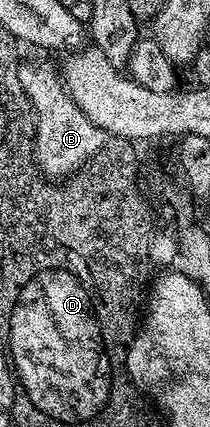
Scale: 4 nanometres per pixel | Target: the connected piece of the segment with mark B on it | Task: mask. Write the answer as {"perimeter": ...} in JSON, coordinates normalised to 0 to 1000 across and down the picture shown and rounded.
{"perimeter":[[[105,141],[90,194],[110,194],[138,239],[157,246],[176,307],[157,328],[157,365],[176,393],[238,419],[305,419],[371,405],[500,342],[510,314],[433,279],[414,279],[395,260],[376,260],[310,204],[276,155],[267,162],[233,143]]]}

